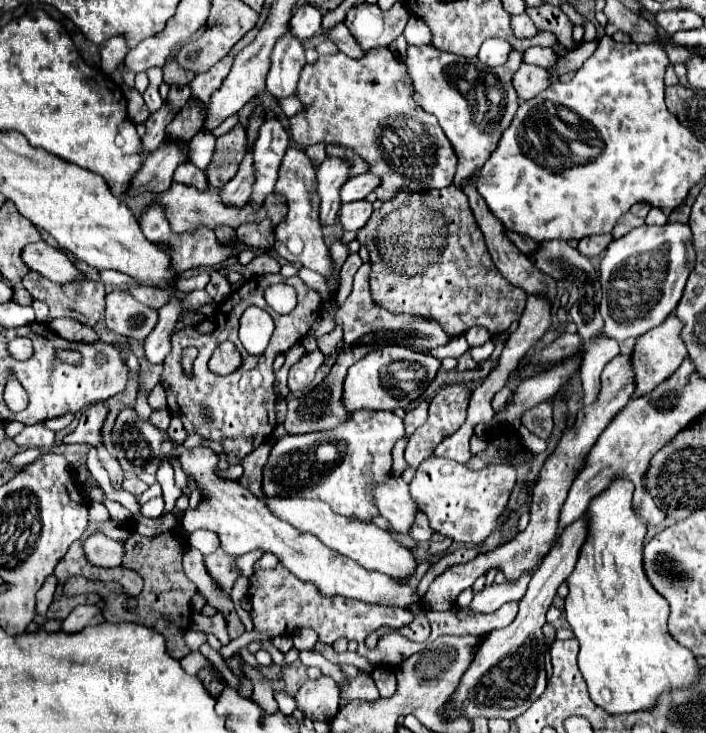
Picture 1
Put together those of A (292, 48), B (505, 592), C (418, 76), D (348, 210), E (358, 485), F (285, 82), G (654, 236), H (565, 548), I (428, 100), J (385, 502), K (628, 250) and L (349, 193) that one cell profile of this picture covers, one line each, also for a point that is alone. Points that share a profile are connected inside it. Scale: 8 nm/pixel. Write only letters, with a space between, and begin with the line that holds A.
A F
B
C I
D
E
G K
H
J
L

